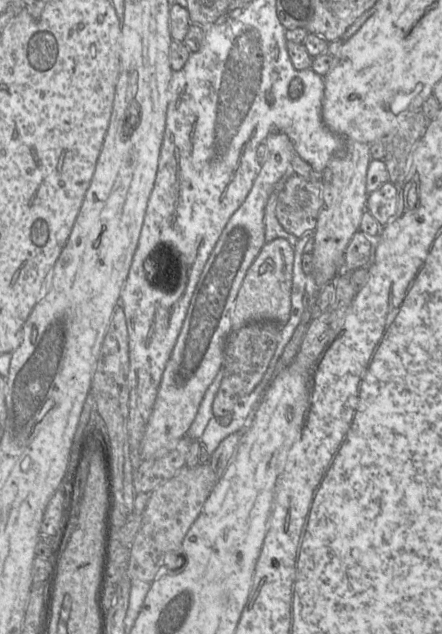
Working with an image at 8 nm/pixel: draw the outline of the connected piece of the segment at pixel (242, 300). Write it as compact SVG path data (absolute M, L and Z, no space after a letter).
M284 238L266 243L248 269L239 290L232 313L232 330L238 330L253 321L286 324L292 303L294 247Z

